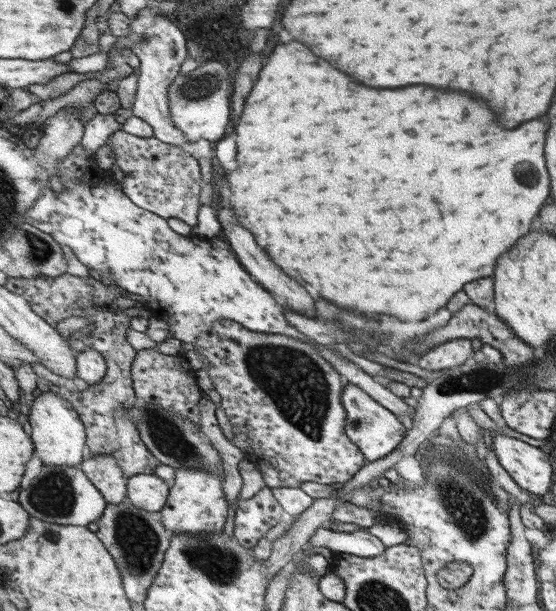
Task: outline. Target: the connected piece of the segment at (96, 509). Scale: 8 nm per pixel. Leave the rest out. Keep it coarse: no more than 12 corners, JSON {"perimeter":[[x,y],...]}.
{"perimeter":[[44,465],[19,502],[58,525],[88,527],[108,510],[78,466]]}

